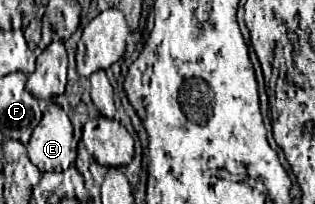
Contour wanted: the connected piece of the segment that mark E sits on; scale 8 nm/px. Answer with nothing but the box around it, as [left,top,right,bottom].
[28,103,78,173]

